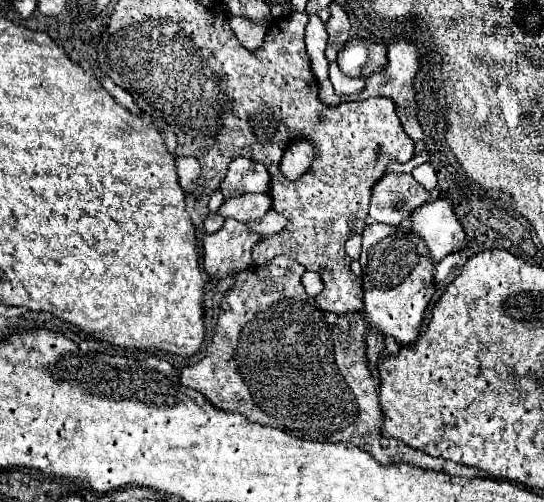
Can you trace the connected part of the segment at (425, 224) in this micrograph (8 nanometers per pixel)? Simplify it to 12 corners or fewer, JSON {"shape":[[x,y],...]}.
{"shape":[[449,199],[413,211],[413,231],[433,263],[467,245]]}

